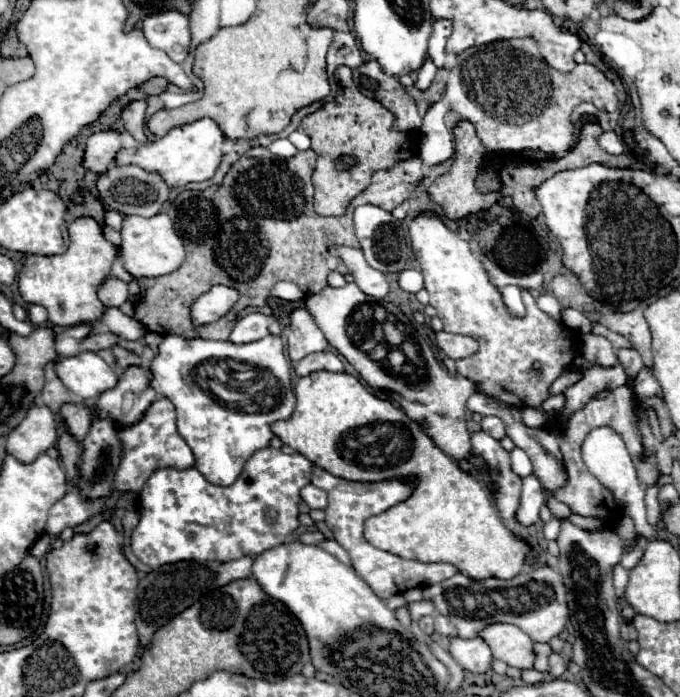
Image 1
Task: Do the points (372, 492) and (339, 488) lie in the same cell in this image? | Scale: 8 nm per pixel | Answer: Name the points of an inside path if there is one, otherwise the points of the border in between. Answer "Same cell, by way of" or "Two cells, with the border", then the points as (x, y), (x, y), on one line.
Same cell, by way of (357, 489)

